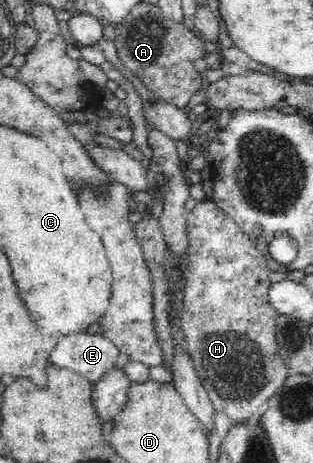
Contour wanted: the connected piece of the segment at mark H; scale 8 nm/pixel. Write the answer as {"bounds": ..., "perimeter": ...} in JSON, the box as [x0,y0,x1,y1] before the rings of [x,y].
{"bounds":[180,200,290,424],"perimeter":[[[202,200],[195,203],[187,216],[189,251],[187,255],[184,284],[184,306],[180,324],[183,329],[184,346],[199,379],[208,390],[211,405],[222,411],[233,424],[245,422],[265,410],[272,395],[283,387],[290,377],[289,368],[279,354],[276,323],[279,314],[270,304],[268,291],[272,286],[267,257],[257,249],[241,227],[215,202]]]}

